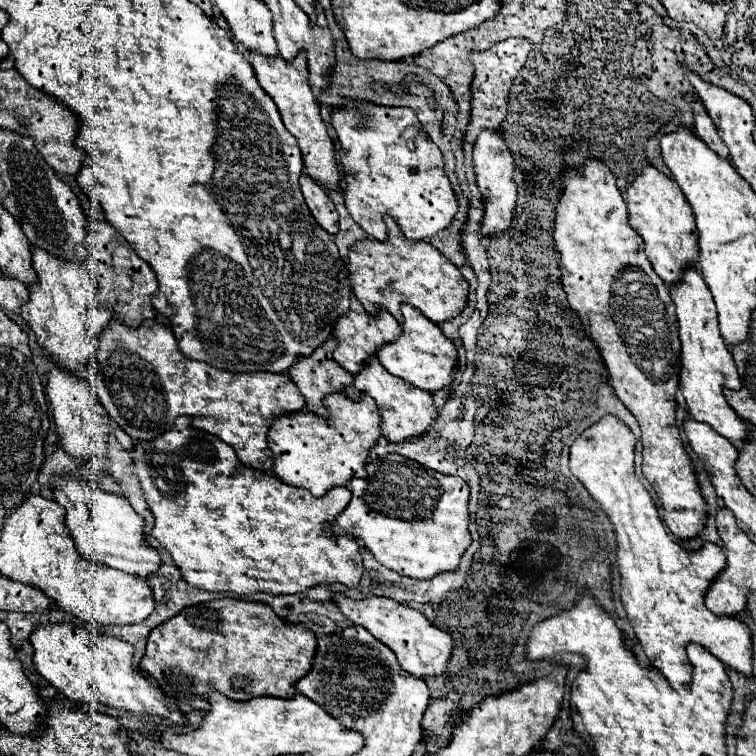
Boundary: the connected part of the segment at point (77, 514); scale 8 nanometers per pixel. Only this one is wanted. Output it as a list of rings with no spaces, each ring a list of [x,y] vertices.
[[[68,476],[54,478],[54,496],[60,506],[66,510],[66,526],[70,536],[74,538],[76,548],[88,558],[98,564],[106,564],[110,568],[122,570],[126,574],[134,574],[140,578],[148,578],[156,574],[162,564],[162,558],[154,546],[144,540],[144,518],[134,512],[130,502],[116,494],[98,492],[90,486],[88,480],[76,478],[70,480]]]

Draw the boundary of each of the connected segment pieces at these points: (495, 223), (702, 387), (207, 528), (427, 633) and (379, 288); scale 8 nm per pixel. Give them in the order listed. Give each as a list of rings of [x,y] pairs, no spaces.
[[[482,130],[478,134],[478,140],[474,144],[474,168],[476,168],[478,188],[484,196],[482,234],[484,236],[500,234],[508,230],[512,222],[512,214],[516,208],[516,184],[514,184],[514,158],[498,130]]]
[[[688,270],[684,278],[670,286],[672,300],[676,304],[676,316],[678,316],[678,334],[682,342],[682,370],[680,370],[680,392],[686,400],[688,412],[694,420],[706,422],[712,426],[720,436],[724,436],[730,442],[746,442],[748,440],[748,428],[744,420],[738,418],[738,414],[728,406],[724,398],[724,388],[740,390],[740,378],[736,372],[736,364],[732,360],[732,354],[728,352],[728,346],[724,344],[720,330],[718,330],[718,318],[716,318],[716,306],[714,298],[704,284],[702,276],[696,270]]]
[[[188,416],[178,418],[174,428],[162,438],[164,440],[136,444],[134,472],[140,478],[148,506],[156,518],[150,534],[170,552],[190,586],[208,592],[266,592],[272,596],[304,594],[312,586],[332,582],[358,586],[364,572],[360,544],[354,538],[334,536],[328,530],[330,522],[334,522],[350,502],[350,490],[346,486],[332,488],[326,496],[314,498],[308,490],[288,486],[276,476],[246,468],[220,438],[192,430]]]
[[[336,594],[334,602],[352,624],[364,626],[376,640],[386,644],[396,654],[400,666],[408,674],[416,678],[426,678],[426,676],[442,676],[448,670],[448,660],[452,656],[454,640],[450,634],[428,622],[428,618],[424,618],[422,612],[404,606],[400,602],[388,598],[376,598],[376,596],[366,600],[350,600],[342,594]]]
[[[384,218],[388,226],[388,240],[386,242],[358,242],[350,250],[350,284],[356,298],[362,302],[366,312],[378,314],[380,308],[394,314],[398,322],[402,322],[402,304],[416,306],[430,322],[442,324],[452,320],[468,302],[468,282],[428,242],[410,242],[404,238],[400,226],[392,218]]]

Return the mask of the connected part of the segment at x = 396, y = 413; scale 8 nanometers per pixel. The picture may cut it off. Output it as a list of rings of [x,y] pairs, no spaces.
[[[376,356],[364,364],[364,368],[360,370],[358,376],[354,376],[354,386],[350,390],[350,398],[360,400],[362,396],[370,396],[376,400],[376,406],[382,416],[382,436],[388,442],[404,442],[412,436],[426,434],[438,414],[432,394],[418,390],[418,388],[410,386],[408,382],[388,374]]]

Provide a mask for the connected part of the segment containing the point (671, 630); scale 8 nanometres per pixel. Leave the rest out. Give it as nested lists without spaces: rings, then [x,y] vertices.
[[[608,414],[600,422],[584,430],[578,436],[578,440],[570,446],[570,470],[586,486],[590,496],[604,508],[604,512],[614,524],[618,540],[618,568],[622,576],[620,600],[626,608],[636,638],[644,648],[644,654],[648,656],[650,664],[666,676],[666,680],[678,694],[686,694],[690,690],[692,666],[686,656],[686,646],[690,642],[704,646],[728,668],[744,676],[752,676],[752,634],[748,626],[734,618],[718,618],[704,606],[704,594],[708,592],[710,582],[714,582],[716,574],[720,574],[720,570],[724,570],[726,566],[724,550],[716,544],[706,544],[698,552],[688,552],[668,534],[664,522],[658,518],[658,510],[654,506],[652,496],[634,474],[634,444],[636,438],[628,430],[628,426],[624,426],[618,418],[612,418]]]

